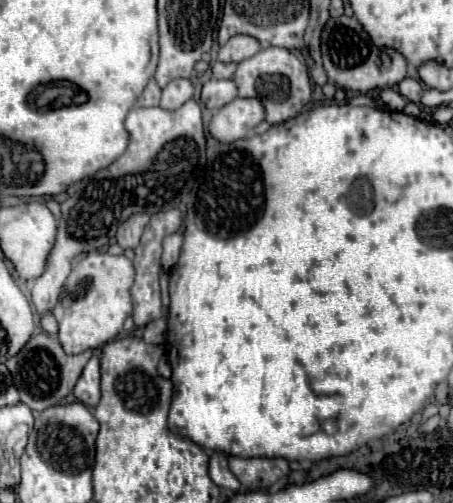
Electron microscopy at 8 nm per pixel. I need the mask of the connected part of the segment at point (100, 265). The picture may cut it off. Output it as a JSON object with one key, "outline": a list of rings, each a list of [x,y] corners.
{"outline":[[[88,253],[78,261],[62,287],[60,303],[54,307],[58,321],[58,339],[68,353],[82,353],[86,349],[98,349],[116,339],[128,315],[132,315],[130,287],[134,283],[132,261],[124,255],[110,253]]]}

